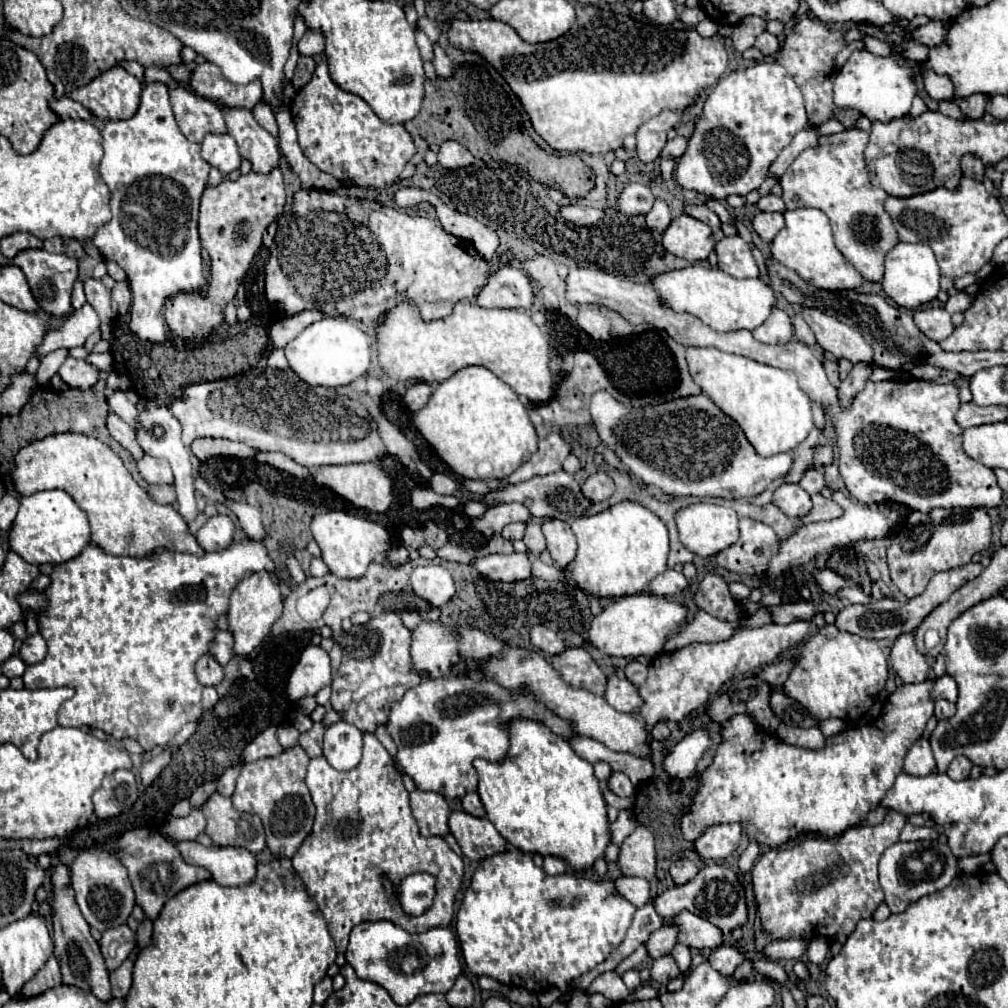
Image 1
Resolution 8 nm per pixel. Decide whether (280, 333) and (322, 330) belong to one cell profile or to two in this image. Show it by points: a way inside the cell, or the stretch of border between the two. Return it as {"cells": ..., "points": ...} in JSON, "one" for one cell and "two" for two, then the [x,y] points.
{"cells":"two","points":[[283,348],[290,341],[298,337],[306,327],[309,327],[316,321],[321,321],[322,317],[324,317]]}

